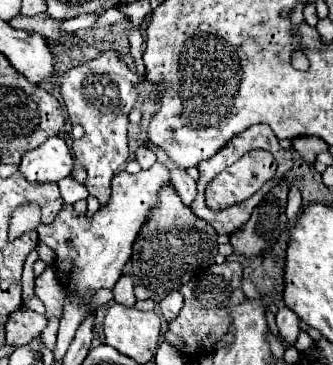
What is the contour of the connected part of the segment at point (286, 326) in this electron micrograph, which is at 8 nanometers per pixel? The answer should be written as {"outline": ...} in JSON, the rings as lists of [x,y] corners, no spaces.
{"outline":[[[279,308],[277,312],[277,328],[279,328],[279,336],[295,346],[297,342],[297,334],[299,334],[299,318],[295,312],[291,312],[289,308]]]}

